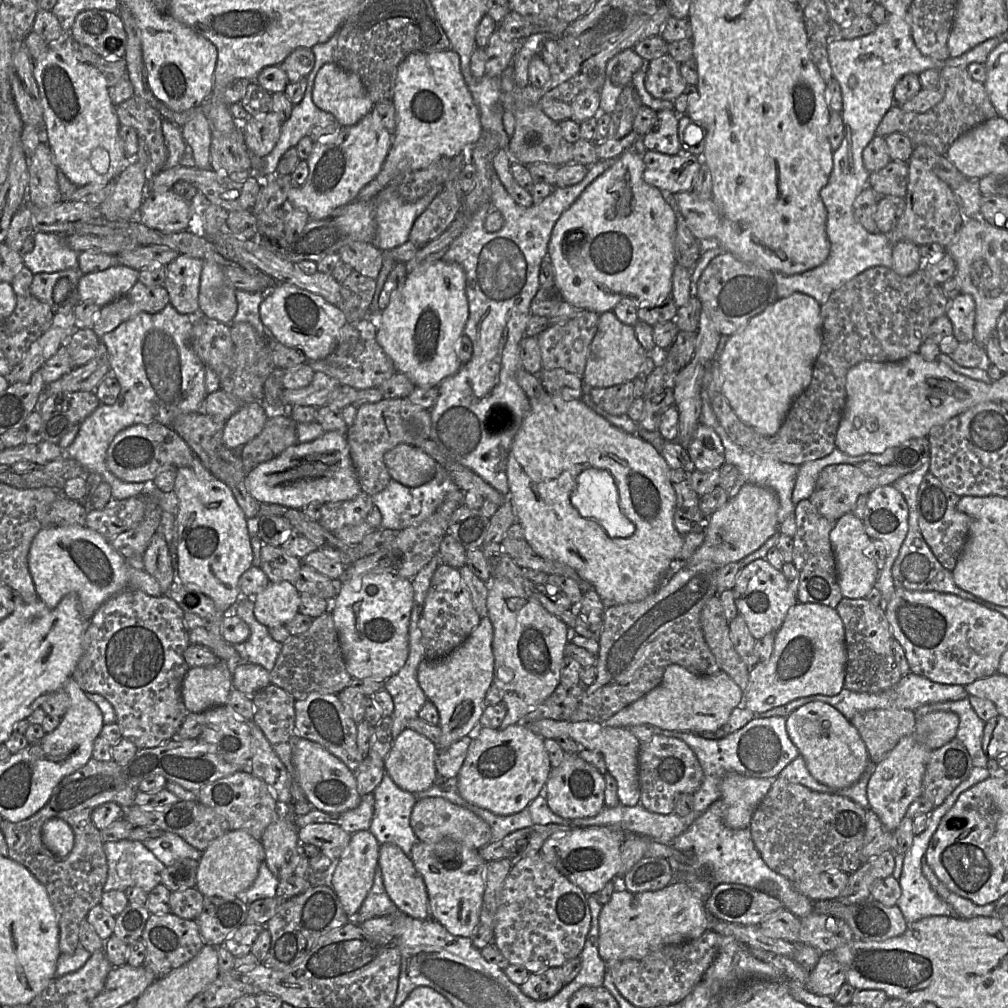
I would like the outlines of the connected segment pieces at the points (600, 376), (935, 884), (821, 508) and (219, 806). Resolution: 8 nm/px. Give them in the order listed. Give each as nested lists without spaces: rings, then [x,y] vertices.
[[[613,311],[604,312],[599,315],[597,331],[590,345],[589,357],[581,379],[592,388],[611,387],[634,381],[647,353],[639,343],[633,326],[622,323]]]
[[[925,856],[921,860],[921,869],[923,875],[931,884],[935,892],[947,902],[953,909],[957,917],[964,919],[971,919],[976,917],[990,917],[994,916],[995,902],[986,905],[977,905],[971,900],[961,897],[950,891],[934,874],[925,860]]]
[[[832,464],[820,472],[809,500],[820,515],[830,521],[837,521],[846,513],[853,512],[860,495],[870,494],[880,486],[892,485],[901,476],[901,470],[893,464],[881,466],[878,474],[872,477],[866,476],[857,465]]]
[[[248,770],[233,774],[204,785],[197,792],[200,803],[214,809],[229,823],[230,830],[243,829],[257,840],[261,840],[264,830],[279,817],[277,800],[270,787]]]

